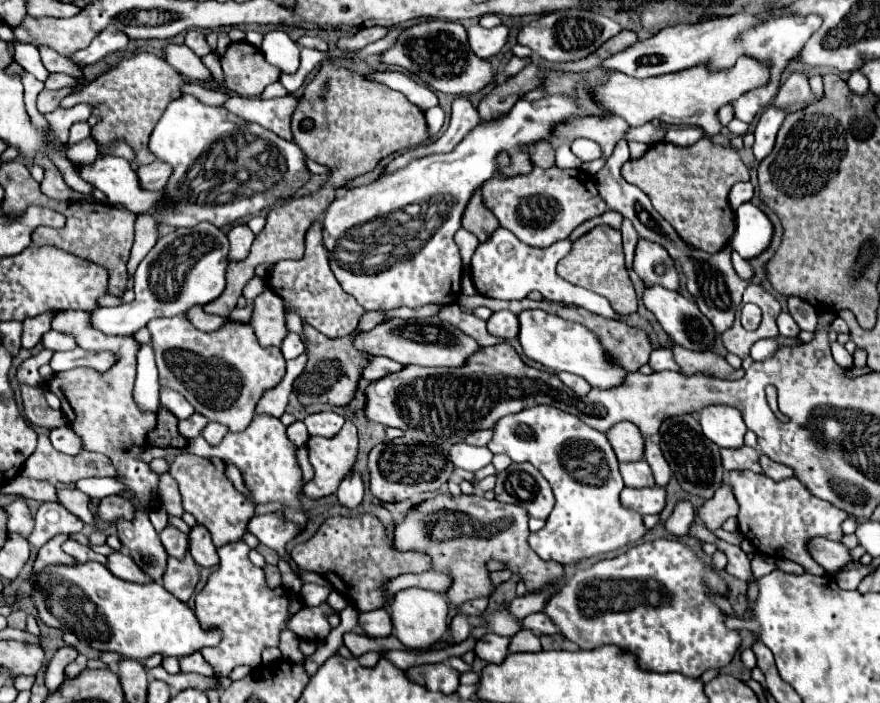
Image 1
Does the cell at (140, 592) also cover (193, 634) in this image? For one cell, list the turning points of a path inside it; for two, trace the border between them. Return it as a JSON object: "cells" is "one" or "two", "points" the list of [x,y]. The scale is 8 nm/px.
{"cells":"one","points":[[166,614]]}

